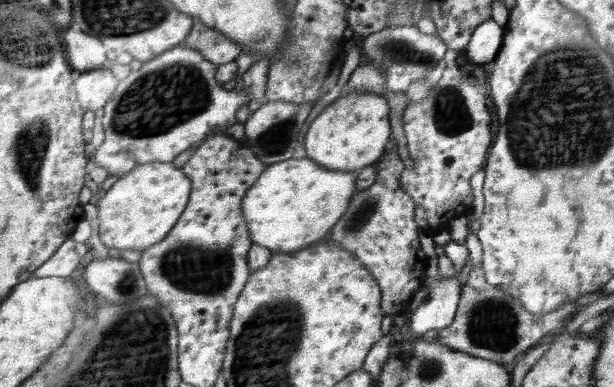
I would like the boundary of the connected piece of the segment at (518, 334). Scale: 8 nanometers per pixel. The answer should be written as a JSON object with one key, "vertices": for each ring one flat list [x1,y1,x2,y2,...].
{"vertices":[[472,267,470,275,468,276,465,286,462,287,460,300,456,309,453,323,445,329,437,331,437,343,443,344,453,350,460,350,461,352,471,354,475,357,482,357,498,364,511,363,515,361,515,357,523,352,528,352,530,347,536,346,541,337,545,337,547,333,557,333,572,320,572,316,577,313,581,306,576,305,575,302,561,305,559,309,553,309,552,312,545,313,539,317,534,317,527,312,521,305,519,299,501,291,496,286,486,283,482,267]]}

